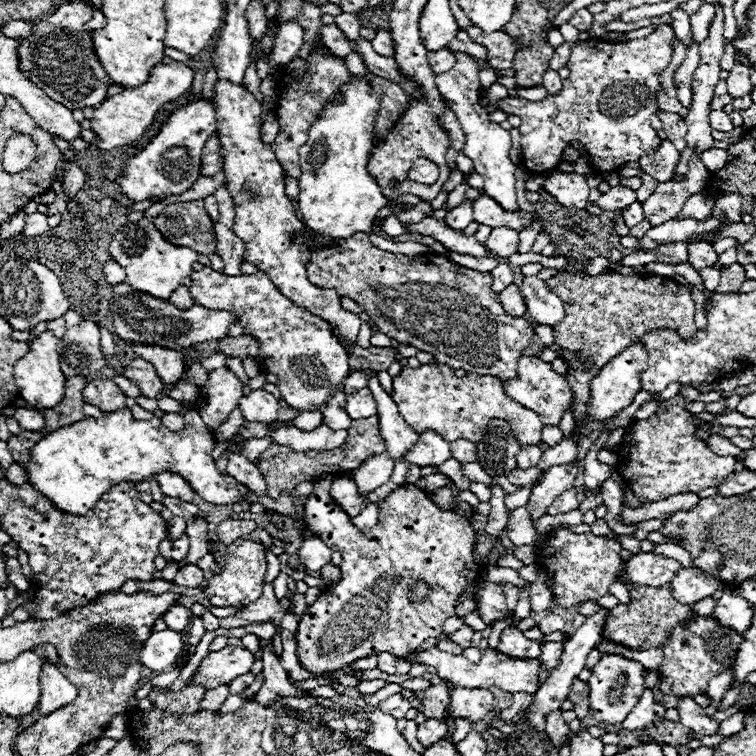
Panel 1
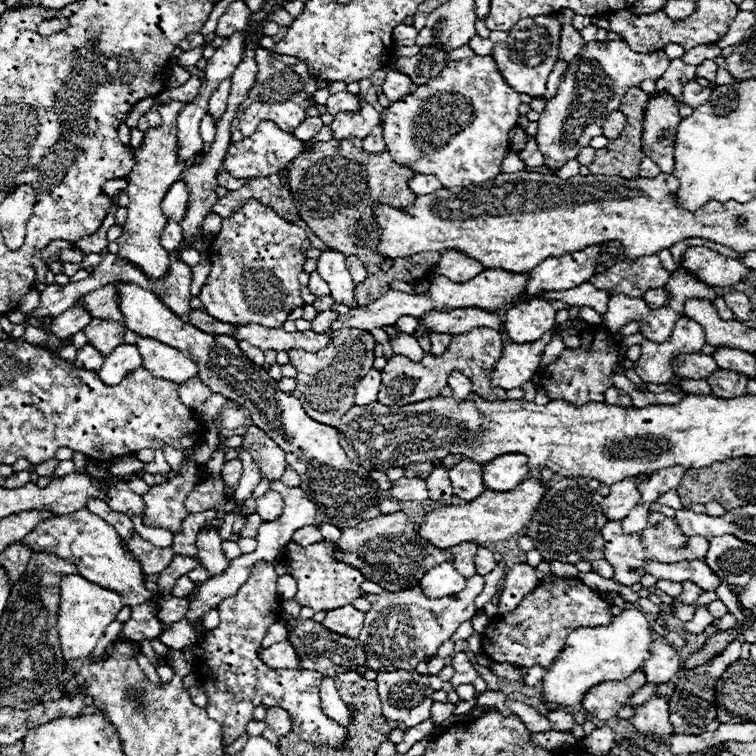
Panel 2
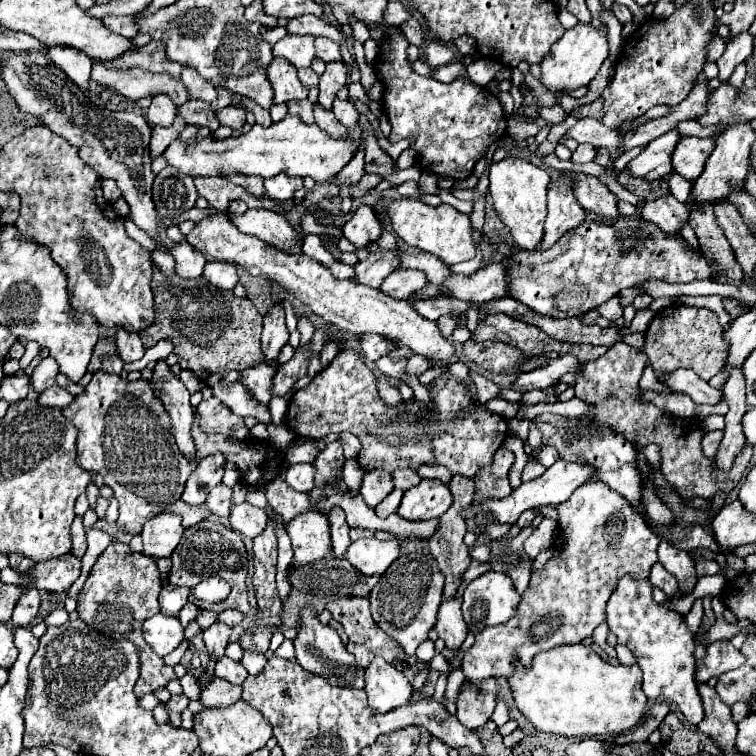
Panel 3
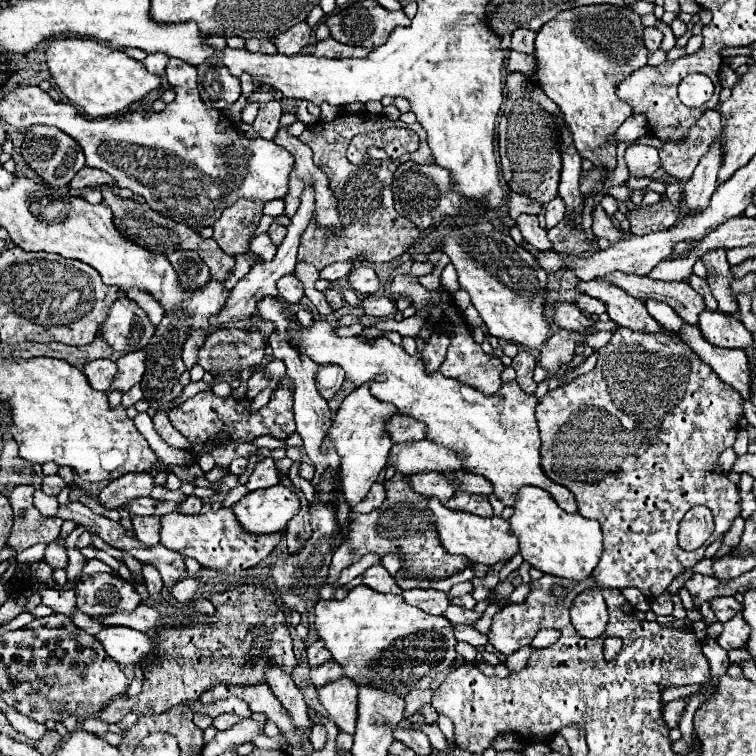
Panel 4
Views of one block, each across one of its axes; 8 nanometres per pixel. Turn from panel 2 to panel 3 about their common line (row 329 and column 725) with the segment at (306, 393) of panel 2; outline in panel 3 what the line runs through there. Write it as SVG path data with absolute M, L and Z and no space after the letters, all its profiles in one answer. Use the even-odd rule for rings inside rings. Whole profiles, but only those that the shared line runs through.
M668 306L656 312L652 324L646 330L644 352L648 354L650 366L654 372L672 372L678 368L692 368L704 380L716 376L724 362L724 350L728 346L722 340L722 326L714 312L706 308L690 308L690 306Z

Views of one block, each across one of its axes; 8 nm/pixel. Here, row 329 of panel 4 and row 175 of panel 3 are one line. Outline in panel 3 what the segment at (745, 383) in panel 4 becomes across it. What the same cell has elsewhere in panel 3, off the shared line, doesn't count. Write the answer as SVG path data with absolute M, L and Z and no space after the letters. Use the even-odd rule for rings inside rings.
M684 136L680 138L680 146L672 152L672 168L686 180L696 180L704 168L706 158L714 148L714 138L696 138Z

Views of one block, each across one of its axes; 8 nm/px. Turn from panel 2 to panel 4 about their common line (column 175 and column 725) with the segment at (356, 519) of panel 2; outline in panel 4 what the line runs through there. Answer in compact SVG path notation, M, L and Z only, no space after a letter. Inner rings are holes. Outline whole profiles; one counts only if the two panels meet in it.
M704 310L698 322L704 338L720 348L746 348L752 344L752 332L748 332L740 320L724 312Z

